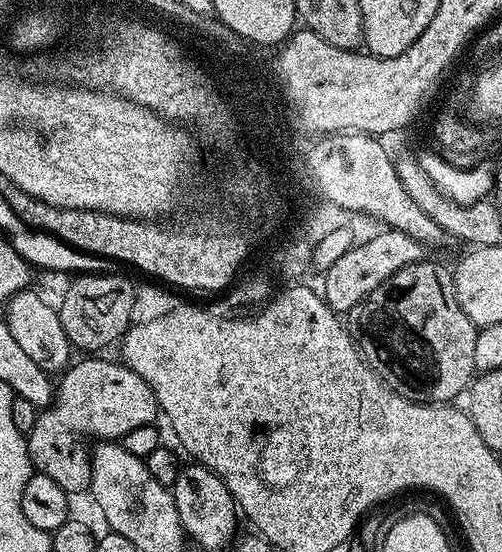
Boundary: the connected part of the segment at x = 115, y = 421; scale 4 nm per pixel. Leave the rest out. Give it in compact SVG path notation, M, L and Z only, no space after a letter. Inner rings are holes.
M99 358L83 359L87 360L76 359L62 373L63 381L58 381L51 406L40 411L33 430L26 433L32 469L53 478L53 482L57 482L57 486L61 486L68 494L86 493L91 487L91 453L89 444L83 441L86 436L92 436L92 441L95 442L119 442L125 434L129 434L129 430L137 430L137 426L155 424L155 416L160 415L159 403L155 400L149 382L136 374L132 368L122 362L114 364L111 360L95 360Z

